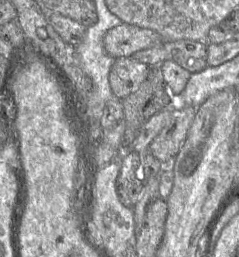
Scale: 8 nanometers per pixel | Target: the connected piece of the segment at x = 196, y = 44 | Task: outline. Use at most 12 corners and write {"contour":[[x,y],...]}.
{"contour":[[165,42],[169,60],[190,73],[208,67],[207,44]]}

